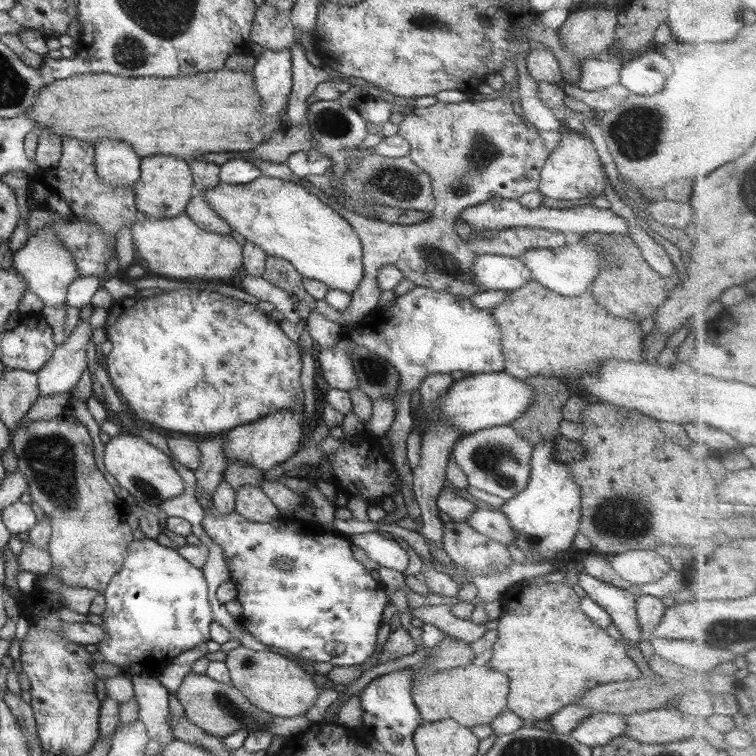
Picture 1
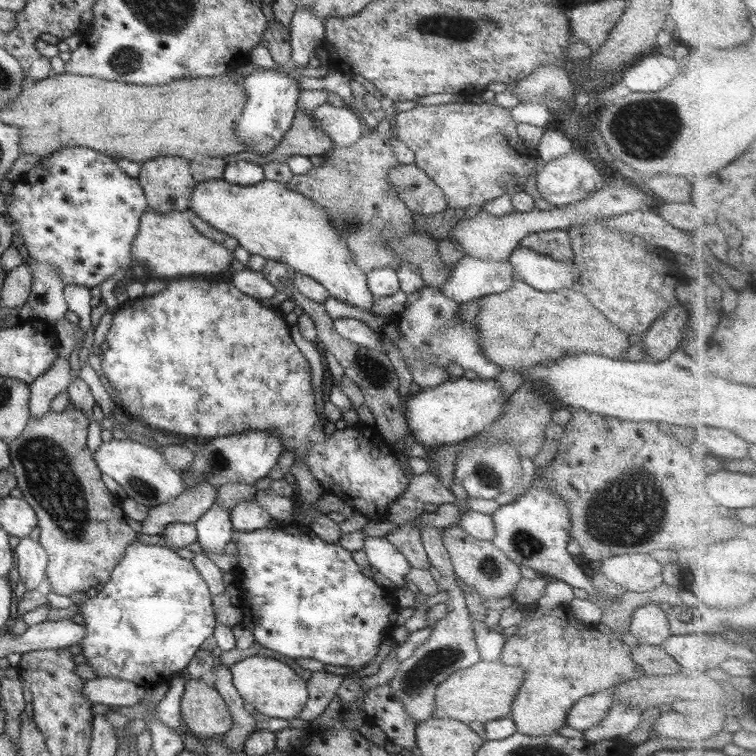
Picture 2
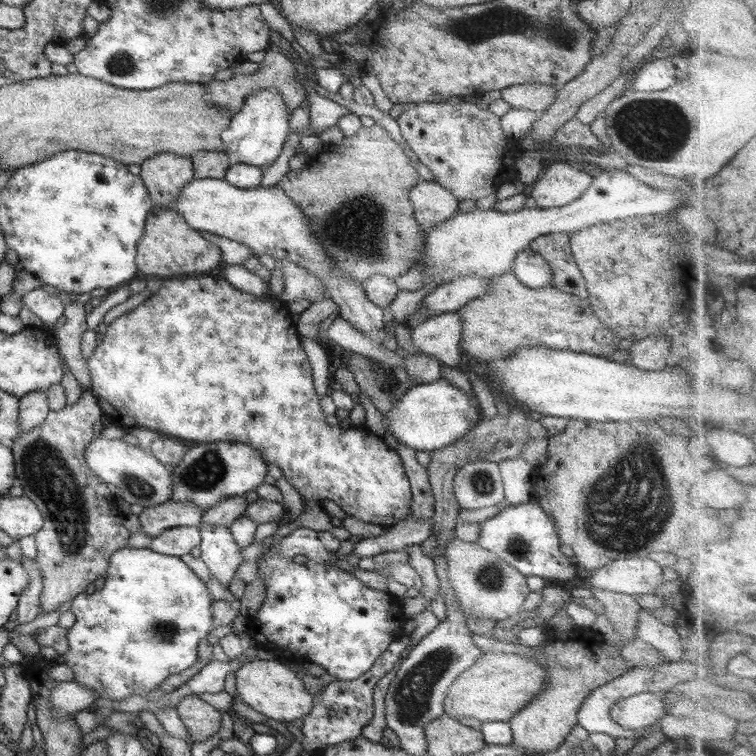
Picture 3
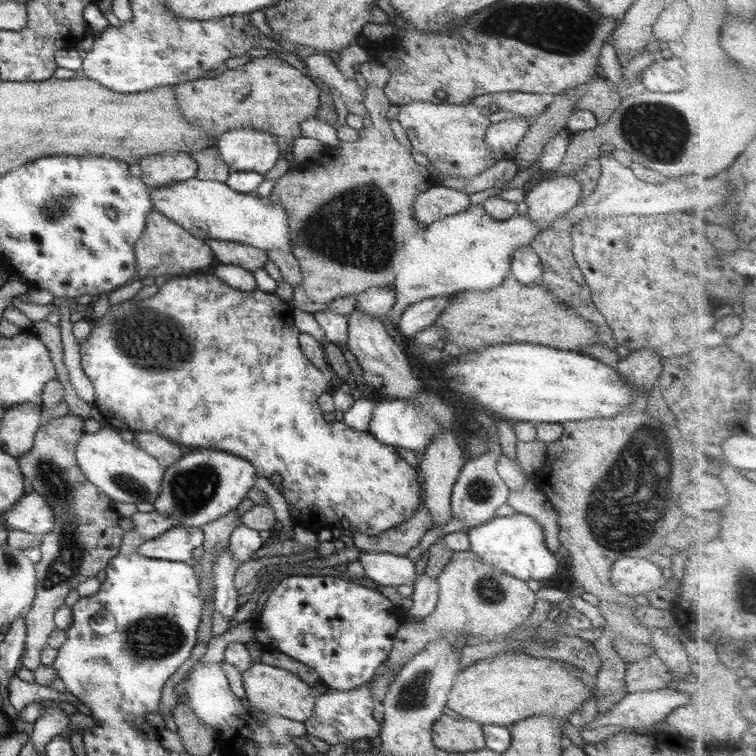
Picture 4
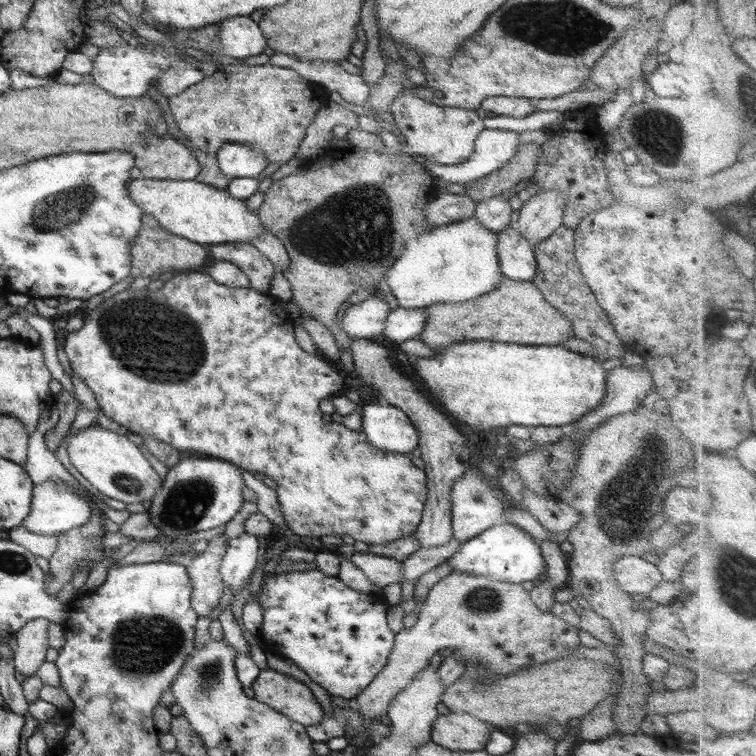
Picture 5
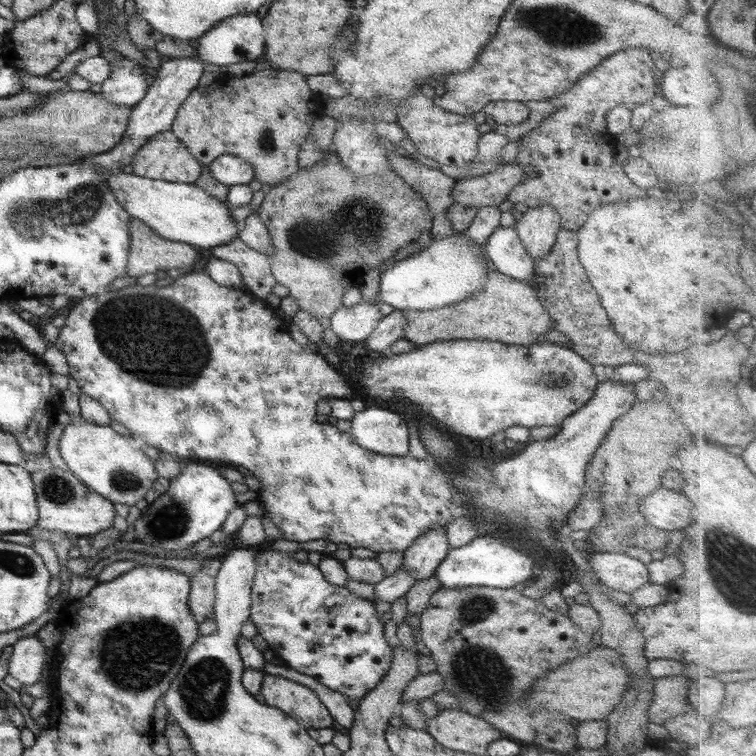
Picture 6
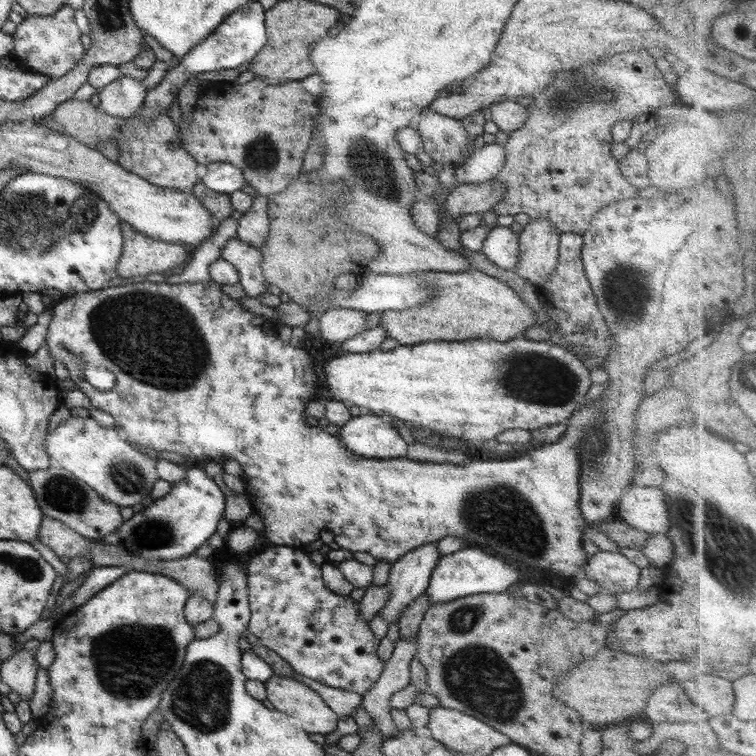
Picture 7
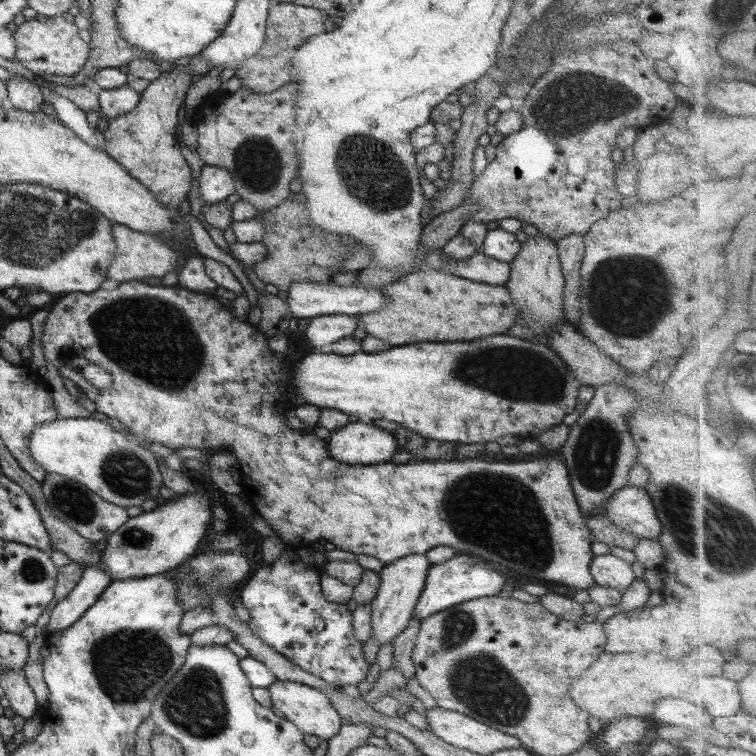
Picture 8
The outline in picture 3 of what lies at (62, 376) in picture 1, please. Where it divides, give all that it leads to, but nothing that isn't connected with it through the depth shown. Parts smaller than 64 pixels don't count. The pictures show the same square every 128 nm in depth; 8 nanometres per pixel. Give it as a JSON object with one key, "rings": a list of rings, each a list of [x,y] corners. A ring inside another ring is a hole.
{"rings":[[[30,391],[19,398],[18,424],[21,434],[40,426],[49,413],[49,400],[46,391]]]}

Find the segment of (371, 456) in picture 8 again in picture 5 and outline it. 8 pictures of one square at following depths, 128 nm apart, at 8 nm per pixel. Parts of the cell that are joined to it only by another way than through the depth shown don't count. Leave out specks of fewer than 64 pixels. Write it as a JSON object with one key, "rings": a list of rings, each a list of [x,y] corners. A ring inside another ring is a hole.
{"rings":[[[380,401],[364,405],[361,431],[378,450],[409,455],[419,444],[419,434],[410,417],[397,406]]]}

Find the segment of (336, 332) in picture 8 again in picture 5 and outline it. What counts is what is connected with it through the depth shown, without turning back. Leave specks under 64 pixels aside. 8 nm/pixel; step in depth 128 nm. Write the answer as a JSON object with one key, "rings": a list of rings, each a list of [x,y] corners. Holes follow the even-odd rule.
{"rings":[[[374,294],[363,302],[350,305],[344,312],[340,326],[354,339],[379,338],[389,314],[388,303]]]}

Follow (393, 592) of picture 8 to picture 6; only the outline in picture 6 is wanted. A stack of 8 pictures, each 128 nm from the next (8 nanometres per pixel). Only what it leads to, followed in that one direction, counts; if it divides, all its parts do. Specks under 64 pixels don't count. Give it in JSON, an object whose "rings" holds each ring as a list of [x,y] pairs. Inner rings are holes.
{"rings":[[[444,526],[424,532],[404,551],[402,567],[409,570],[414,582],[422,582],[437,572],[439,562],[446,558],[450,549]]]}

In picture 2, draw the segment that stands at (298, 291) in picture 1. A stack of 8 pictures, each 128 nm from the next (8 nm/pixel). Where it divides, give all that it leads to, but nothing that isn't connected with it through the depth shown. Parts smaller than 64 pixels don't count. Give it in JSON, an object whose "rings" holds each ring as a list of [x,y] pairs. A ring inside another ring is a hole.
{"rings":[[[267,259],[262,273],[264,278],[267,278],[268,282],[277,288],[277,292],[291,292],[291,298],[295,304],[301,307],[314,321],[317,330],[317,344],[320,346],[320,349],[328,349],[344,369],[344,376],[359,386],[359,389],[365,396],[365,405],[370,408],[376,420],[374,427],[378,430],[378,434],[386,440],[388,446],[394,446],[393,450],[398,457],[404,456],[410,460],[412,454],[417,450],[411,445],[409,440],[409,428],[407,427],[403,405],[401,405],[402,398],[400,398],[398,391],[398,376],[386,353],[360,346],[340,336],[333,327],[333,318],[326,312],[324,303],[312,300],[302,293],[295,291],[293,279],[295,277],[295,270],[291,266],[288,266],[288,264]],[[396,440],[401,440],[401,444],[392,444]]]}

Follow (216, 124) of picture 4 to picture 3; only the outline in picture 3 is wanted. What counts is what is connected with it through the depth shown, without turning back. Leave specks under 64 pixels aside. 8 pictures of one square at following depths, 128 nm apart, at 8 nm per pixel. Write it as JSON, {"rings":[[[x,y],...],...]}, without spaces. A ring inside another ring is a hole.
{"rings":[[[270,48],[266,51],[266,57],[264,61],[260,63],[260,69],[250,75],[233,75],[227,81],[218,81],[212,79],[208,83],[204,83],[205,89],[207,90],[206,100],[210,102],[210,106],[218,106],[226,116],[231,118],[234,114],[238,114],[246,102],[246,98],[250,93],[259,91],[262,89],[276,89],[280,91],[284,98],[284,104],[288,108],[288,112],[292,114],[296,108],[304,106],[306,98],[306,88],[294,79],[294,64],[289,60],[278,48]]]}

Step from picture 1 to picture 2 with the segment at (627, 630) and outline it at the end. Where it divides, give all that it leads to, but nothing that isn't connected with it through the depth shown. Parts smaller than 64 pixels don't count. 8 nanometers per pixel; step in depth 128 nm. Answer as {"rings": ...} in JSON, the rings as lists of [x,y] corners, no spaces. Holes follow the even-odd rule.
{"rings":[[[540,478],[532,482],[532,486],[518,499],[509,504],[500,505],[492,514],[494,522],[494,538],[492,541],[513,563],[524,564],[533,568],[538,574],[544,574],[551,579],[567,582],[572,588],[585,590],[589,599],[603,598],[596,592],[593,580],[587,577],[568,553],[566,545],[570,537],[570,514],[567,502],[560,496],[552,494]]]}

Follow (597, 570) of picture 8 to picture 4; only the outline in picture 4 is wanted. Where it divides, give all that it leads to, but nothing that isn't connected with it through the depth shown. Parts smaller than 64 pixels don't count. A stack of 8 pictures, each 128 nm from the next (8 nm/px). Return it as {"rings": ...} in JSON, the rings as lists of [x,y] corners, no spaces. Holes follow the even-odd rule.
{"rings":[[[620,557],[611,566],[611,582],[614,589],[622,596],[635,598],[637,595],[647,595],[649,592],[666,586],[669,578],[664,574],[664,569],[645,558]]]}

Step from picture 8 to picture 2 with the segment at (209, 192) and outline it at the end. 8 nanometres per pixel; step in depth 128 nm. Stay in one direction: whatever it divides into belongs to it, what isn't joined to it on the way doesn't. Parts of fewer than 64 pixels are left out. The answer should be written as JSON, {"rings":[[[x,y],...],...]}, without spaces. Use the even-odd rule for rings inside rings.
{"rings":[[[262,67],[242,78],[246,93],[246,105],[236,121],[237,137],[245,150],[263,155],[275,147],[285,132],[291,127],[297,112],[297,102],[301,88],[288,76],[289,68],[267,69]],[[287,71],[287,73],[285,73]]]}

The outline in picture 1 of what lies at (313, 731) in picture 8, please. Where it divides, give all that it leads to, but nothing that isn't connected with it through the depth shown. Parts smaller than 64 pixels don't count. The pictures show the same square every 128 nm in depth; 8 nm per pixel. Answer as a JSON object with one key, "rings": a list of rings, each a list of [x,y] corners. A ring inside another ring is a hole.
{"rings":[[[240,645],[227,652],[225,663],[229,668],[230,683],[260,710],[284,718],[302,716],[318,700],[320,689],[312,675],[298,663],[283,656],[282,652],[256,651]]]}

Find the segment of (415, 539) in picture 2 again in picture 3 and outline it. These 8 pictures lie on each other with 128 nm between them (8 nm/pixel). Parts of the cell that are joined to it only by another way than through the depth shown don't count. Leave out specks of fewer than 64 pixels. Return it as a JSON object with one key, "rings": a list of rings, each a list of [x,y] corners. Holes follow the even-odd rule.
{"rings":[[[421,544],[408,545],[405,551],[408,552],[409,556],[407,563],[421,576],[422,591],[420,591],[420,596],[428,601],[434,600],[437,593],[441,594],[442,585],[440,585],[440,579],[435,573],[433,558],[426,555]]]}

